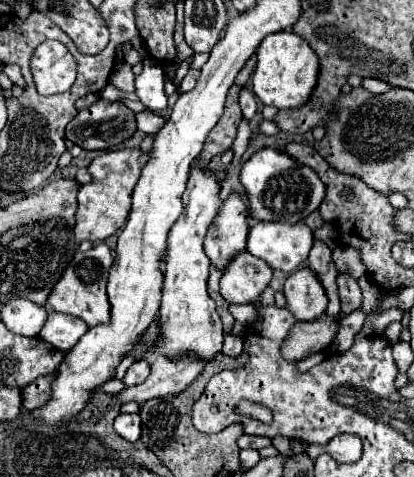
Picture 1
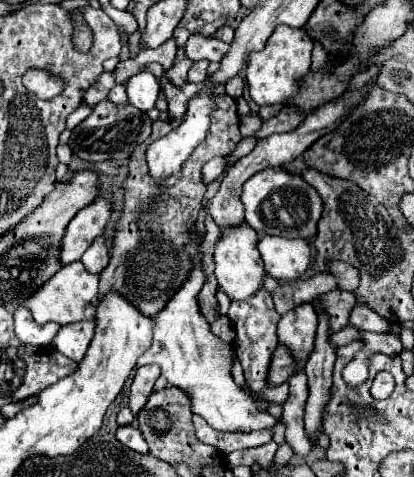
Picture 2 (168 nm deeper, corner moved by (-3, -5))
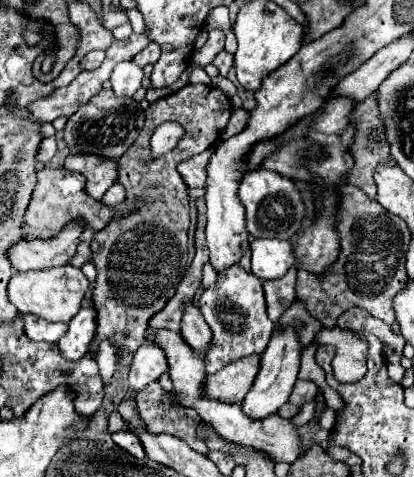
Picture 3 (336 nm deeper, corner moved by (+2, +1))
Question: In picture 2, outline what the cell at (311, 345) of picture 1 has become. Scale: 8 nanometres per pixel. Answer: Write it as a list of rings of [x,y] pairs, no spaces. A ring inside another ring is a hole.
[[[277,347],[277,351],[273,353],[273,361],[269,367],[269,383],[271,385],[281,385],[285,383],[293,373],[297,371],[297,359],[293,359],[293,355],[289,355],[289,347]]]

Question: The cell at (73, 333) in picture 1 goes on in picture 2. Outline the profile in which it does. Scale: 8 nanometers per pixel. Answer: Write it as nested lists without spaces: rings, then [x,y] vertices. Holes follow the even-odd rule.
[[[81,321],[81,323],[69,323],[59,329],[59,333],[53,339],[53,345],[59,353],[79,363],[93,339],[93,321]]]

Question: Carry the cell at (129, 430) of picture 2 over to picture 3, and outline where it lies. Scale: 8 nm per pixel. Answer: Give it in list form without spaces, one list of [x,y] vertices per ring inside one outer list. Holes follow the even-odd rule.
[[[118,431],[112,435],[112,441],[116,445],[120,445],[120,449],[124,449],[126,453],[130,453],[136,459],[144,459],[144,447],[140,445],[140,439],[128,431]]]

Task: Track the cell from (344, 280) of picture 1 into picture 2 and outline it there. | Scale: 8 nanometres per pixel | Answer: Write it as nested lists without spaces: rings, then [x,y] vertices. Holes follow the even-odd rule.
[[[335,289],[335,291],[329,291],[329,293],[321,295],[321,301],[323,301],[325,309],[331,315],[331,331],[335,333],[335,331],[343,329],[349,323],[349,315],[351,315],[351,311],[355,307],[353,291]]]

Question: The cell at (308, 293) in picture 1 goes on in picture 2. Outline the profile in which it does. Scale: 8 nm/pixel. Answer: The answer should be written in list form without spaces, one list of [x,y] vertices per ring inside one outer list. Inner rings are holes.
[[[301,303],[281,317],[277,335],[281,343],[291,347],[297,359],[307,361],[307,355],[313,349],[315,331],[317,331],[315,307],[313,303]]]

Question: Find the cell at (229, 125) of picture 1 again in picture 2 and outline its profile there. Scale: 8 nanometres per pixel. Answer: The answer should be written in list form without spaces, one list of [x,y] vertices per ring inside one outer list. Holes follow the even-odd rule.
[[[225,93],[219,95],[215,101],[217,101],[217,111],[211,115],[211,127],[207,139],[197,147],[191,159],[185,161],[183,169],[165,181],[163,193],[159,193],[159,185],[153,181],[149,171],[143,169],[145,151],[149,143],[153,143],[161,135],[167,135],[183,119],[155,121],[151,137],[133,151],[129,161],[129,179],[123,183],[125,207],[121,221],[117,223],[117,233],[113,239],[113,255],[109,265],[101,271],[101,285],[99,285],[101,297],[109,289],[115,289],[121,295],[125,295],[129,303],[141,309],[141,313],[155,317],[165,307],[173,291],[181,287],[187,273],[191,271],[191,261],[185,255],[183,245],[187,241],[187,227],[191,227],[193,219],[197,217],[203,195],[207,191],[207,185],[201,179],[201,169],[213,157],[231,155],[237,143],[243,139],[239,133],[239,115],[237,115],[235,99]]]

